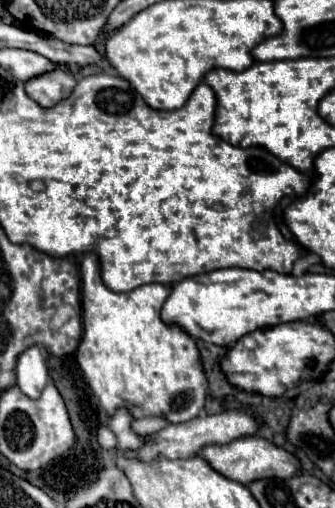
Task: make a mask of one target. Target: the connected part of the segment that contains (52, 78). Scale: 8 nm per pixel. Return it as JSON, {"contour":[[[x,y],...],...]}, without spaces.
{"contour":[[[57,69],[57,71],[45,73],[41,77],[27,81],[25,93],[43,109],[51,109],[53,105],[57,105],[65,97],[69,97],[73,93],[75,85],[77,85],[77,81],[71,73]]]}

